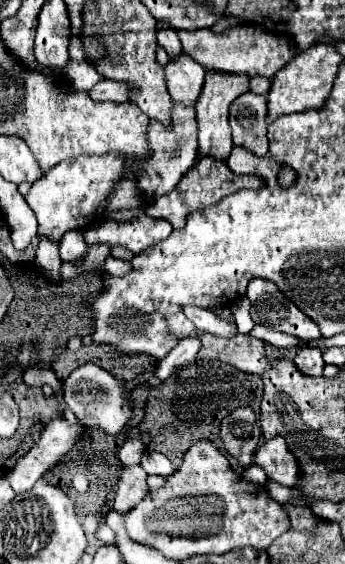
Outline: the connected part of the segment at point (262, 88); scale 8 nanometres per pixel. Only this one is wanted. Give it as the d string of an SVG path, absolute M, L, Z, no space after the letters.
M252 77L250 79L250 91L258 93L258 95L268 95L270 89L270 79L266 77Z

